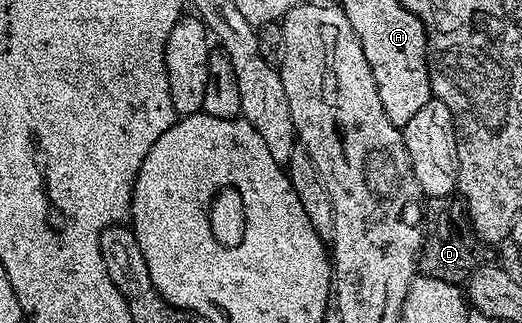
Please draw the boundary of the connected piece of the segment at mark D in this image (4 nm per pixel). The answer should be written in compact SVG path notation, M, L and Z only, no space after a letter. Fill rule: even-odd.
M434 197L426 205L426 236L420 246L418 269L423 276L448 281L452 285L467 282L472 272L482 264L482 242L472 229L463 200L451 197Z

